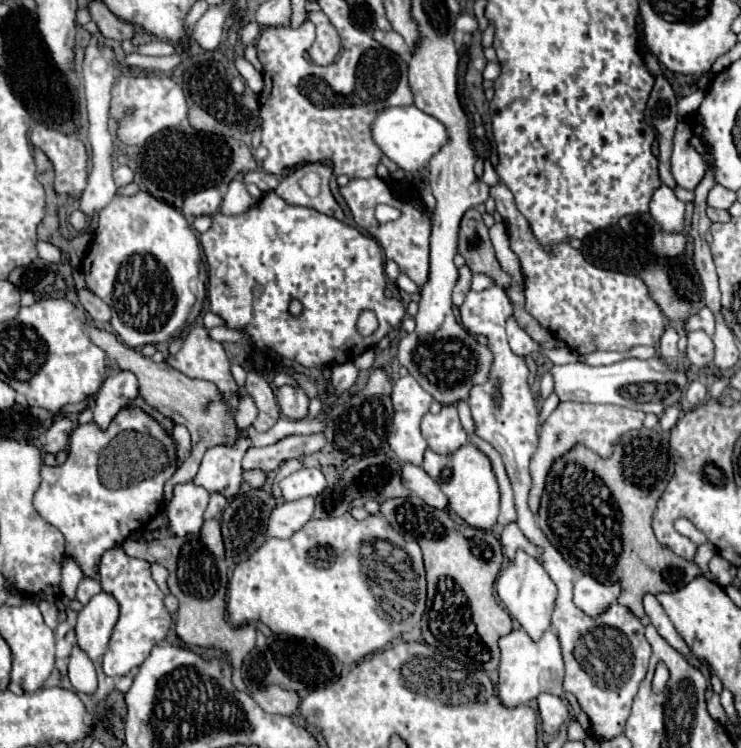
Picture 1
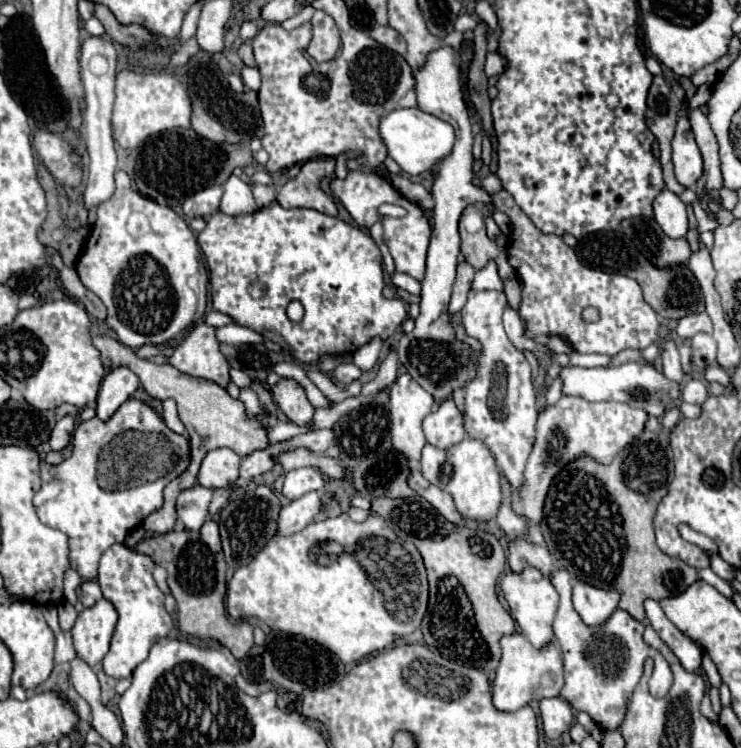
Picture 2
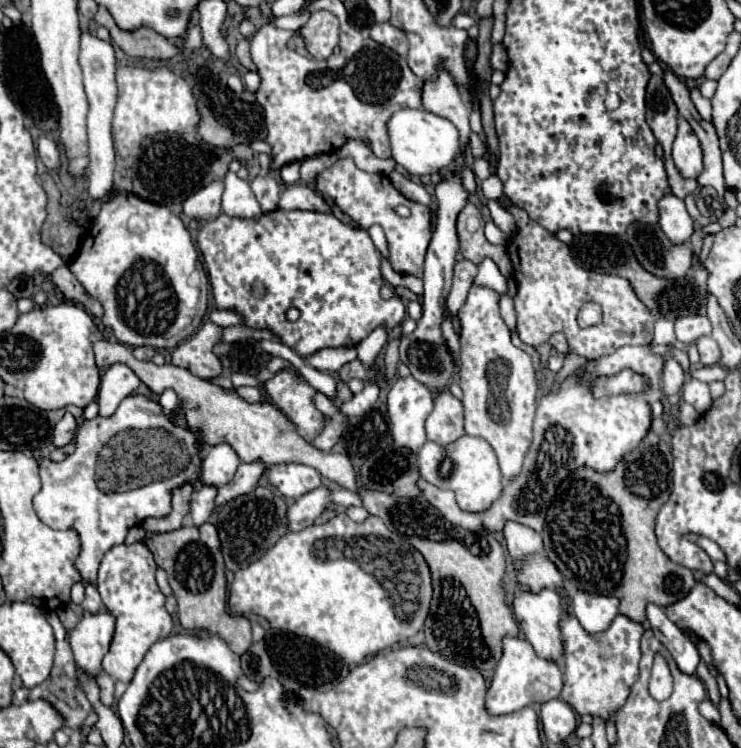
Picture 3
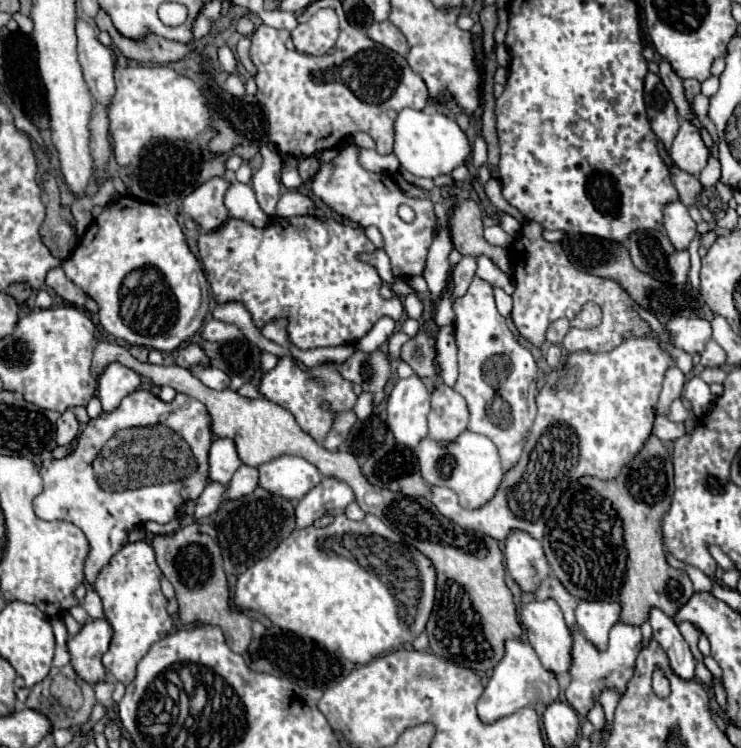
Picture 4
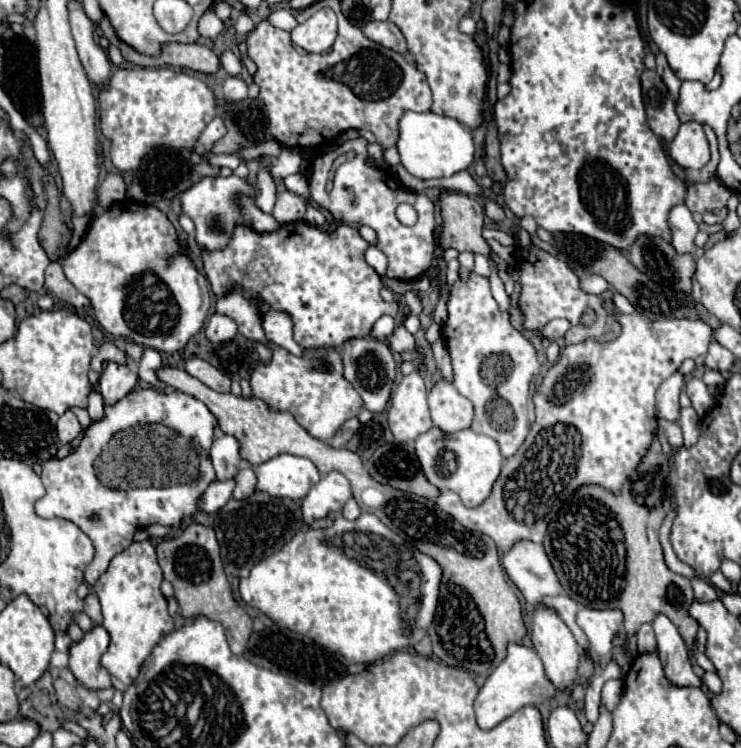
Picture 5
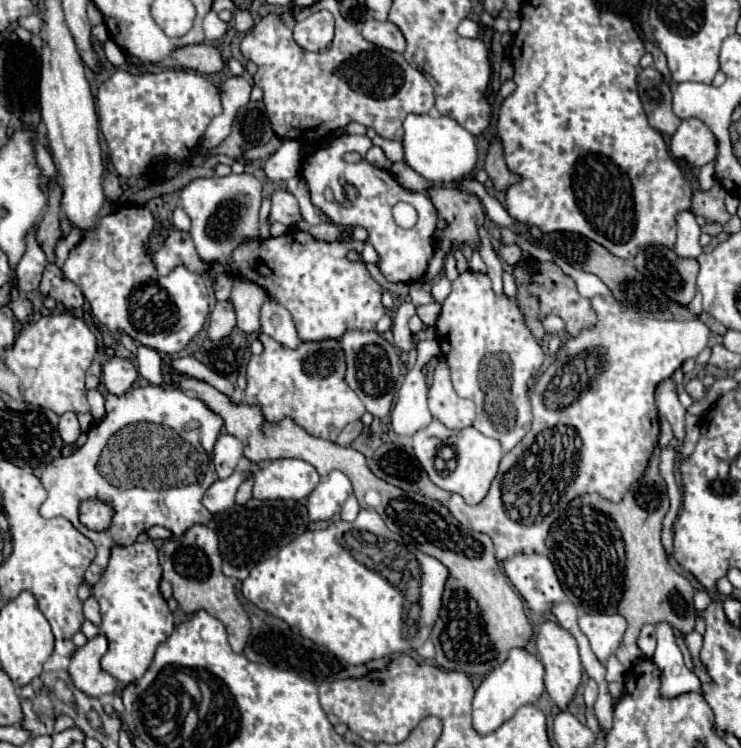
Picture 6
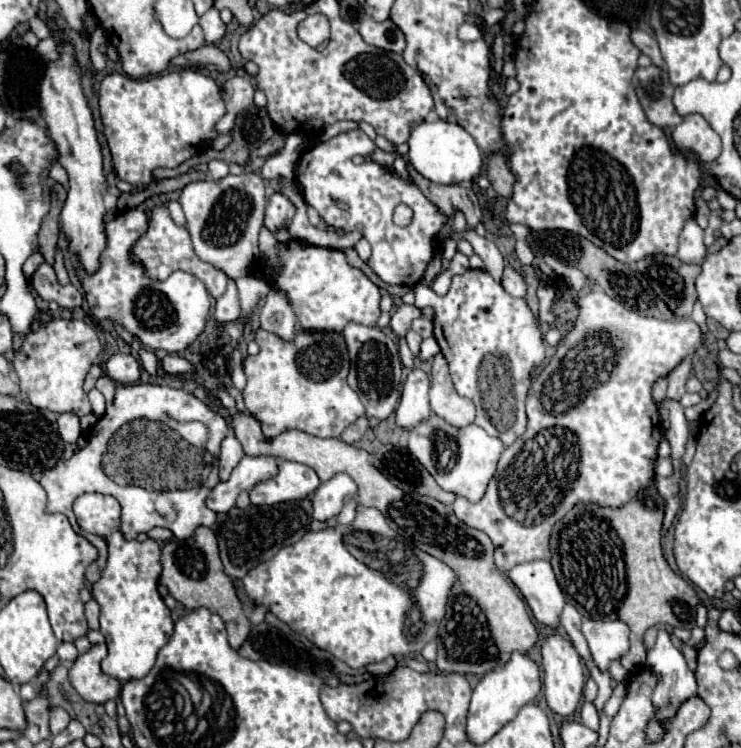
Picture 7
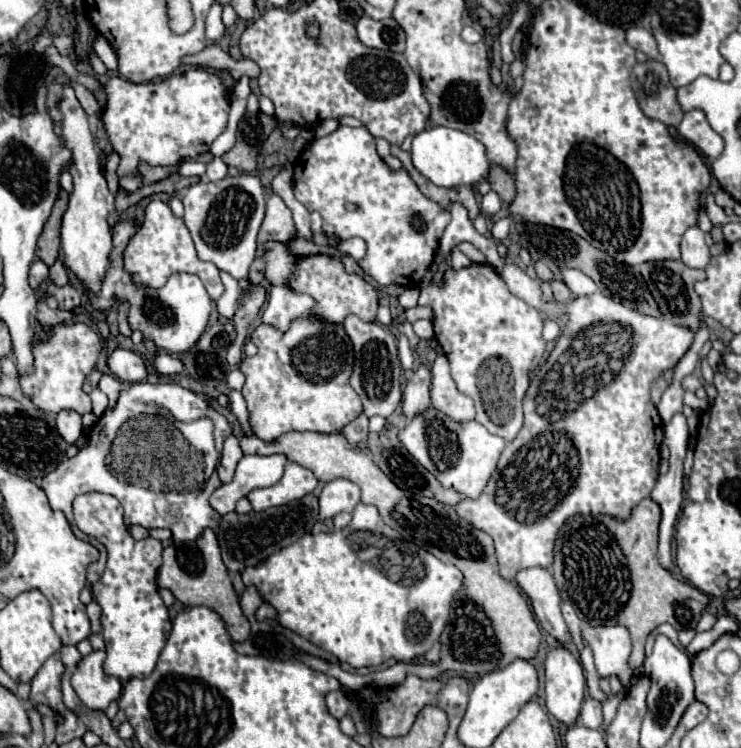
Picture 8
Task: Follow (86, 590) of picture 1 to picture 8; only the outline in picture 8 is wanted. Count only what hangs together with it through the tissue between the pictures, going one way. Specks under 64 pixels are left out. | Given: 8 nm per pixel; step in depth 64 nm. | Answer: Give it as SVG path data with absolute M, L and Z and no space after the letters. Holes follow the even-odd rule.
M92 600L92 602L88 604L88 618L90 618L90 622L92 622L92 632L94 632L94 634L98 634L98 632L102 630L102 626L100 626L100 614L102 614L100 604Z

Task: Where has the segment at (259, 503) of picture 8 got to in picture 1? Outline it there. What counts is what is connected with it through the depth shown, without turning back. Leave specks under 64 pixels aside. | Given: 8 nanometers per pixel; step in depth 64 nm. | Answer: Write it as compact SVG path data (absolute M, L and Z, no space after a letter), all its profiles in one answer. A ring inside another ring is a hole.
M302 468L280 482L282 496L286 500L298 500L304 496L318 496L326 488L326 478L320 468Z

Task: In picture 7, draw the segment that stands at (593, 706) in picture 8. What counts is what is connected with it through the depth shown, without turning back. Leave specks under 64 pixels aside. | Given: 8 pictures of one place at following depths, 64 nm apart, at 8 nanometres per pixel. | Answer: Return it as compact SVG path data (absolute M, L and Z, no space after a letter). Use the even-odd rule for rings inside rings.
M586 702L582 704L582 710L580 710L580 718L582 718L582 724L592 728L592 730L598 730L598 724L600 724L600 714L596 710L596 706L592 702Z

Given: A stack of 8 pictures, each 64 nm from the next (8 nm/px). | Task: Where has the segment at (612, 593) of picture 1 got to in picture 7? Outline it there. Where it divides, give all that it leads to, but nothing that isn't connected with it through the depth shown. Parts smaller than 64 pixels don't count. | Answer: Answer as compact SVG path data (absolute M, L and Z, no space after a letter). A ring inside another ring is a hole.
M584 620L582 634L588 640L592 660L600 670L608 670L612 660L620 660L628 650L628 626L620 620Z

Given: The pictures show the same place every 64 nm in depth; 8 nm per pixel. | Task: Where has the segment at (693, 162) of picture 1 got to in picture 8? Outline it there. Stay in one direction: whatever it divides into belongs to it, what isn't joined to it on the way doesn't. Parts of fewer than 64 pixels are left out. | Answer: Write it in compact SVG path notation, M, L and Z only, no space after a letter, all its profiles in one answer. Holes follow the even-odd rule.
M698 108L684 114L684 118L678 126L678 132L688 144L698 148L708 160L718 158L724 150L724 140L720 138L720 134L716 134L710 128L710 124L706 120L706 114Z

